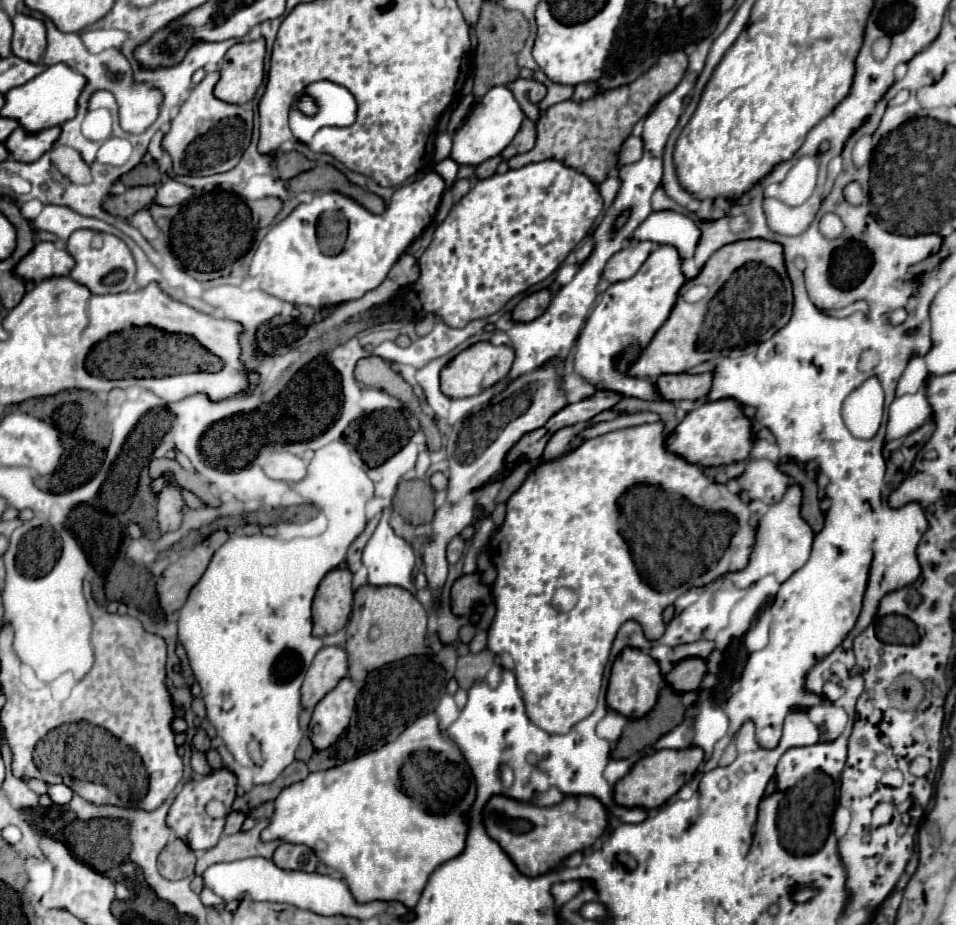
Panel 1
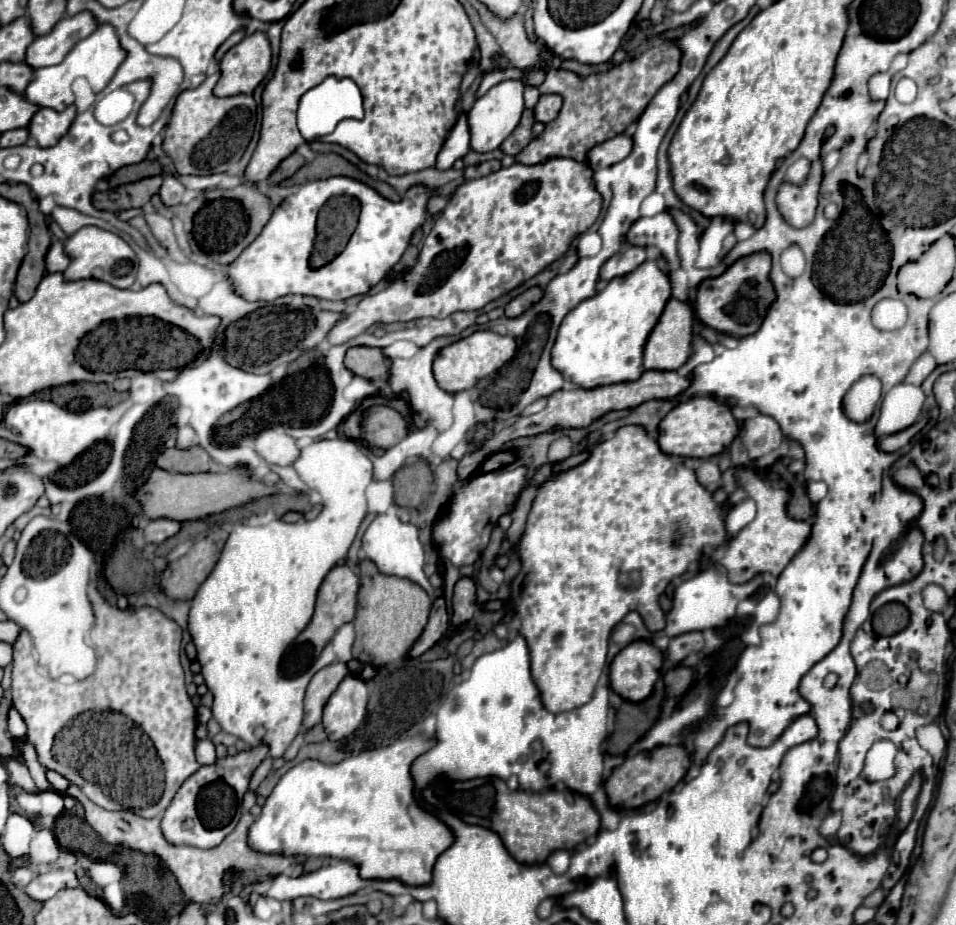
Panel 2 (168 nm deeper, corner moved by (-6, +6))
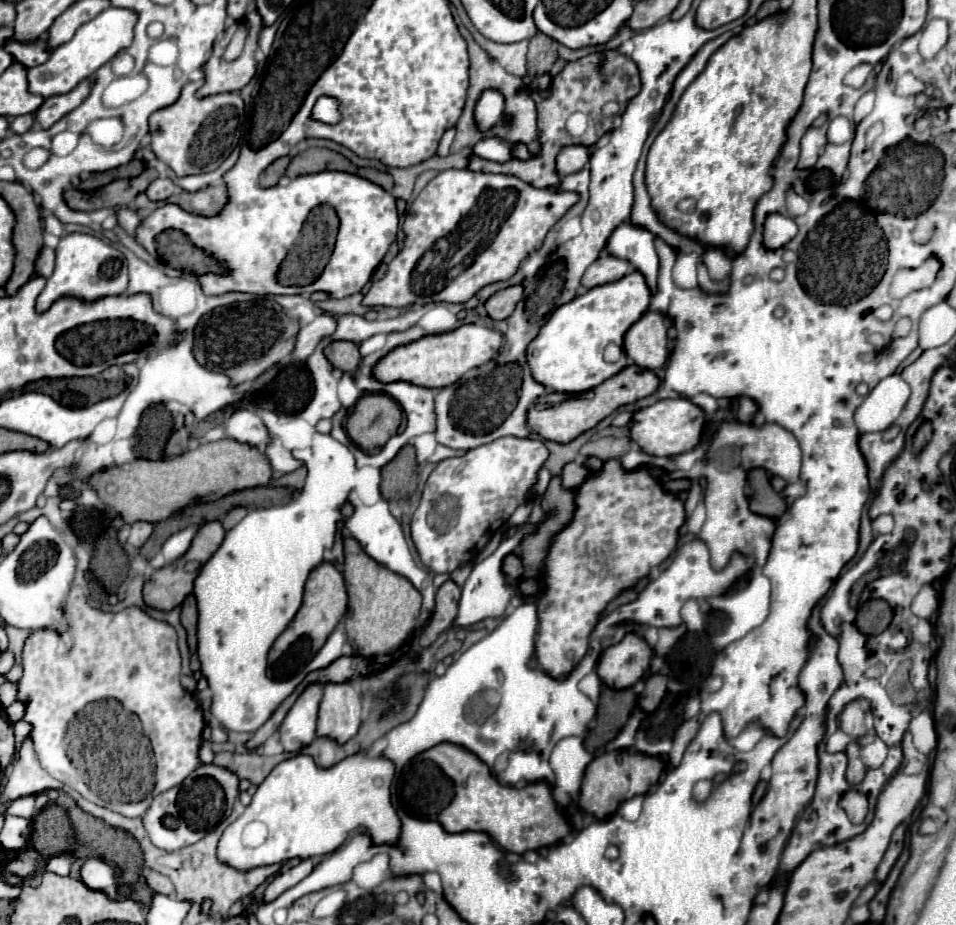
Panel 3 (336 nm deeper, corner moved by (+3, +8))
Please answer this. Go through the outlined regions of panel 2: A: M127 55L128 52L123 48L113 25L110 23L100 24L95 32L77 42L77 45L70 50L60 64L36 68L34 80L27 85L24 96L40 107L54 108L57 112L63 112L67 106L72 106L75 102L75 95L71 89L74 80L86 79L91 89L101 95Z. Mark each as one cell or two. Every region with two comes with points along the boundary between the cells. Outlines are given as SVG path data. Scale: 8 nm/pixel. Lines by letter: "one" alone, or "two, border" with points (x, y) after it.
A: one

